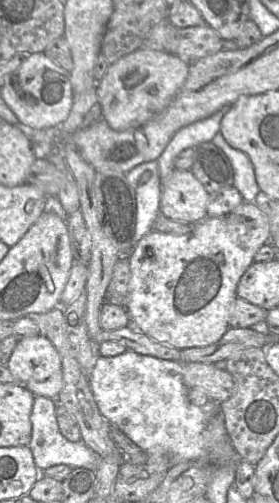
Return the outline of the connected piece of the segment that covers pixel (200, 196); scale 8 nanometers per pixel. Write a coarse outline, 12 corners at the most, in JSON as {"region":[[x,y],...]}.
{"region":[[190,170],[162,183],[160,214],[177,222],[207,217],[208,197]]}

